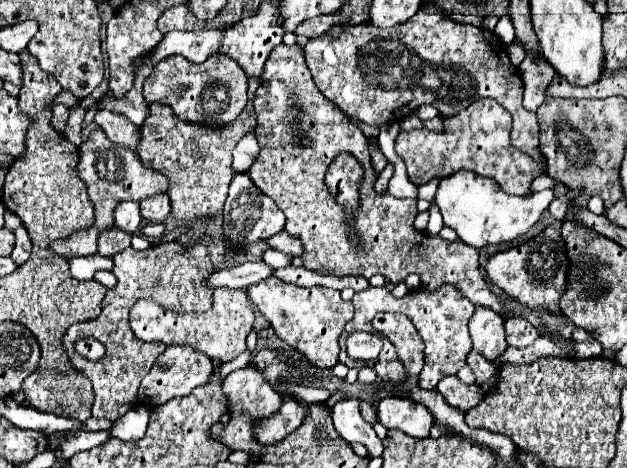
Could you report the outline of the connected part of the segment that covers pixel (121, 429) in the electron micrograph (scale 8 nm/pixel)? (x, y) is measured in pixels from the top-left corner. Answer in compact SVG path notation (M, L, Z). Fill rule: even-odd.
M135 404L125 416L121 416L115 426L109 430L119 440L141 440L147 430L149 406Z

